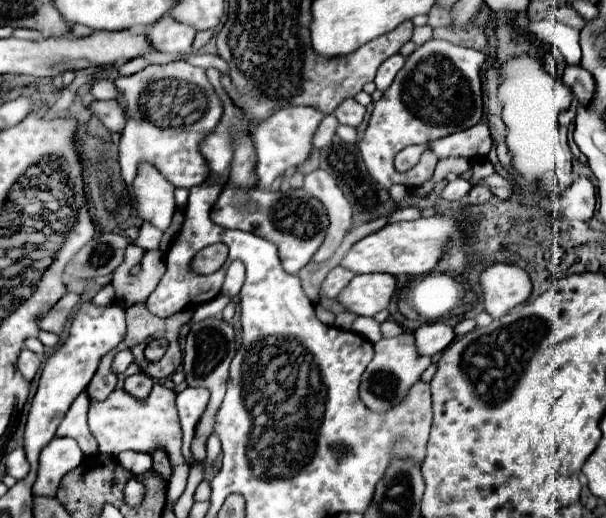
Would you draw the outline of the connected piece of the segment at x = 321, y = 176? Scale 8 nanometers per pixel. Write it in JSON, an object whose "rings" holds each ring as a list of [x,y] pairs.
{"rings":[[[316,169],[304,177],[304,191],[310,197],[316,197],[328,213],[328,221],[330,221],[328,233],[326,233],[320,249],[314,253],[314,261],[326,261],[342,243],[342,239],[352,223],[352,209],[350,209],[348,199],[344,197],[344,193],[340,193],[332,175],[328,175],[322,169]]]}

